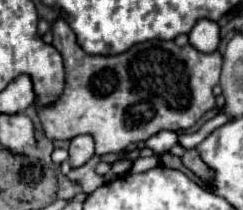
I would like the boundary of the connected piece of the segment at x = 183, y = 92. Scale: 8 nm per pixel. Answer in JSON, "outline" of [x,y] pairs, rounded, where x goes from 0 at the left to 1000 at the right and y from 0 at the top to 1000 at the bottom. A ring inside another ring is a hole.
{"outline":[[[259,86],[218,124],[218,219],[259,276],[267,419],[226,486],[152,524],[185,648],[210,667],[374,638],[399,743],[506,724],[663,619],[770,619],[885,505],[877,410],[901,390],[918,305],[893,238],[835,257],[786,210],[745,229],[704,190],[613,190],[506,257],[374,267],[309,200]]]}

